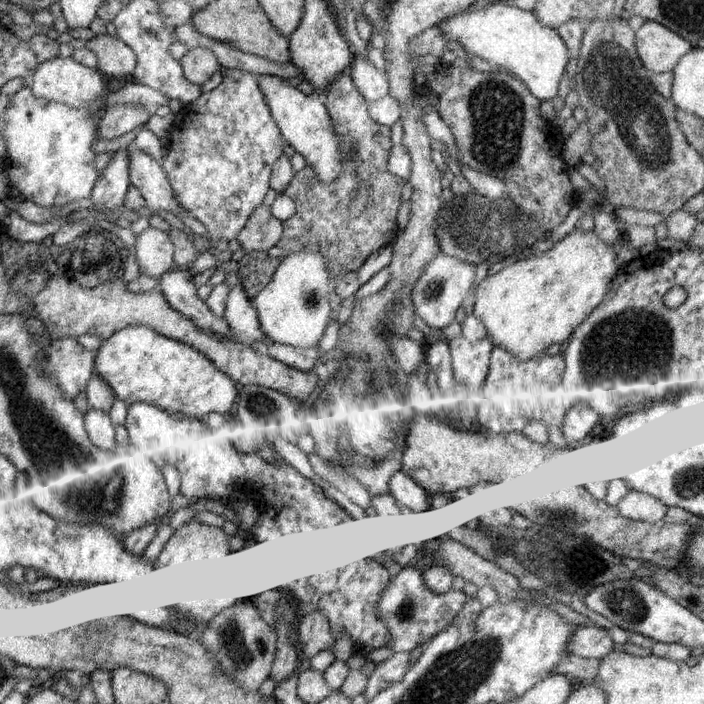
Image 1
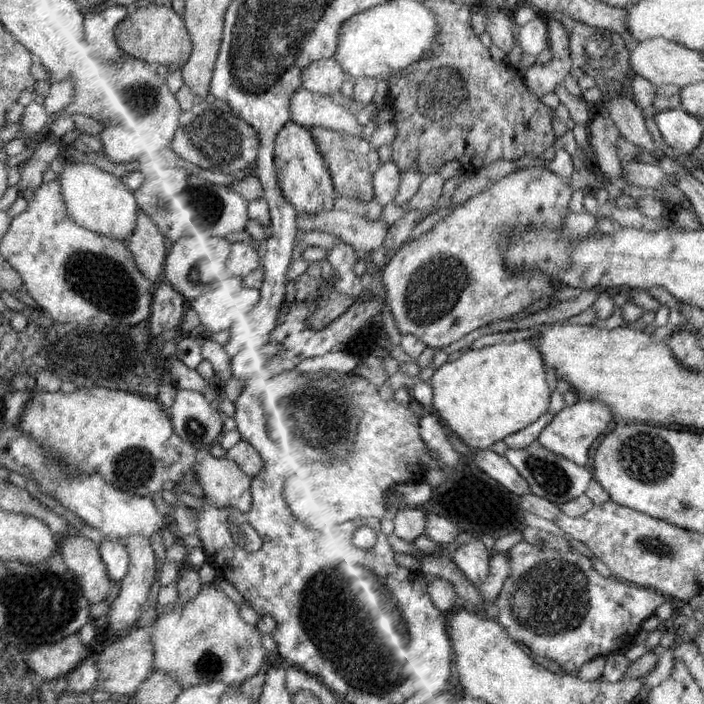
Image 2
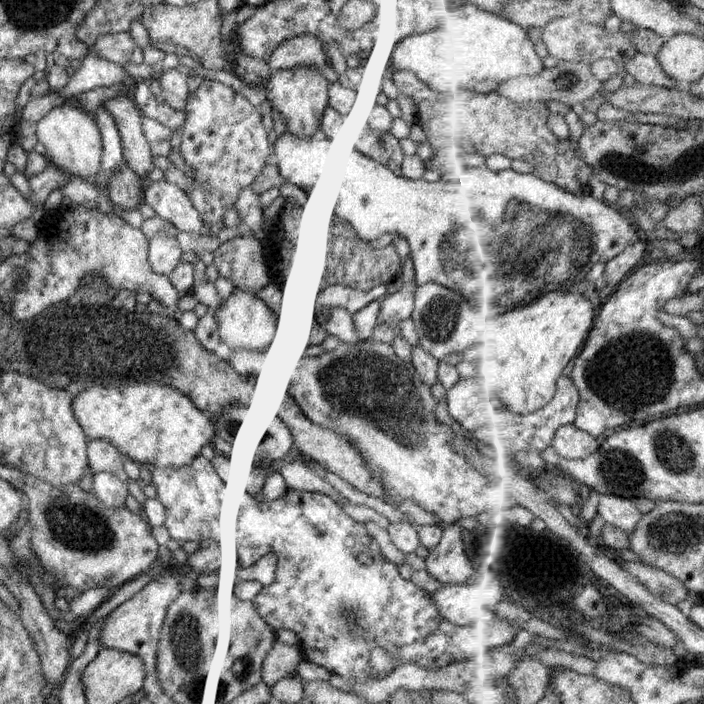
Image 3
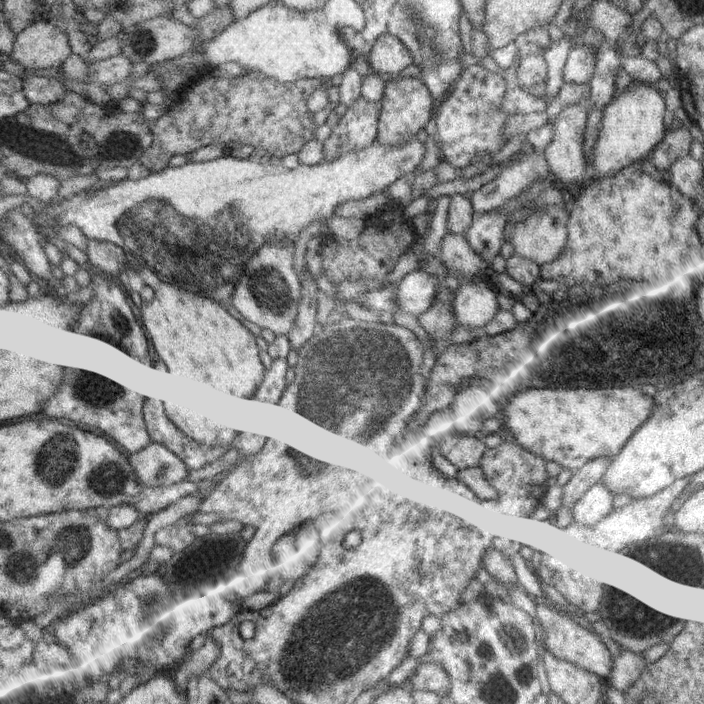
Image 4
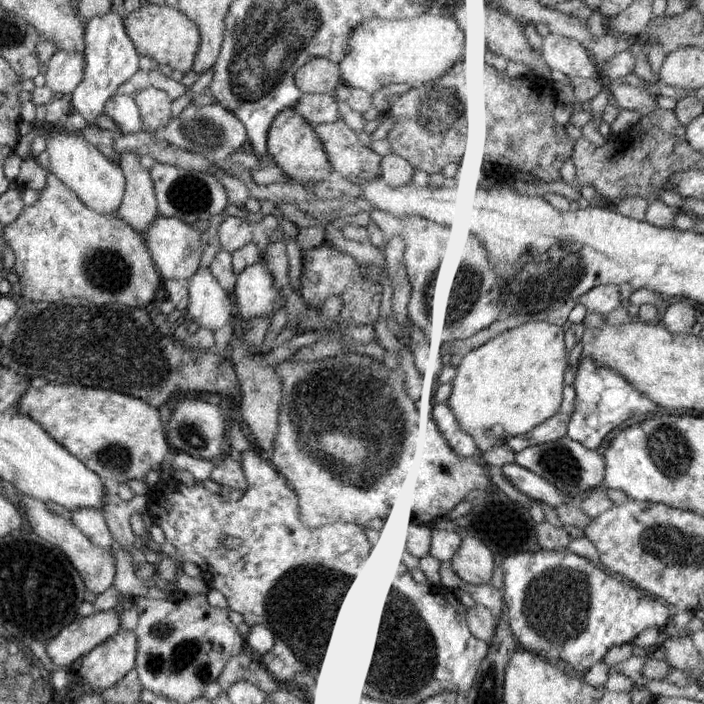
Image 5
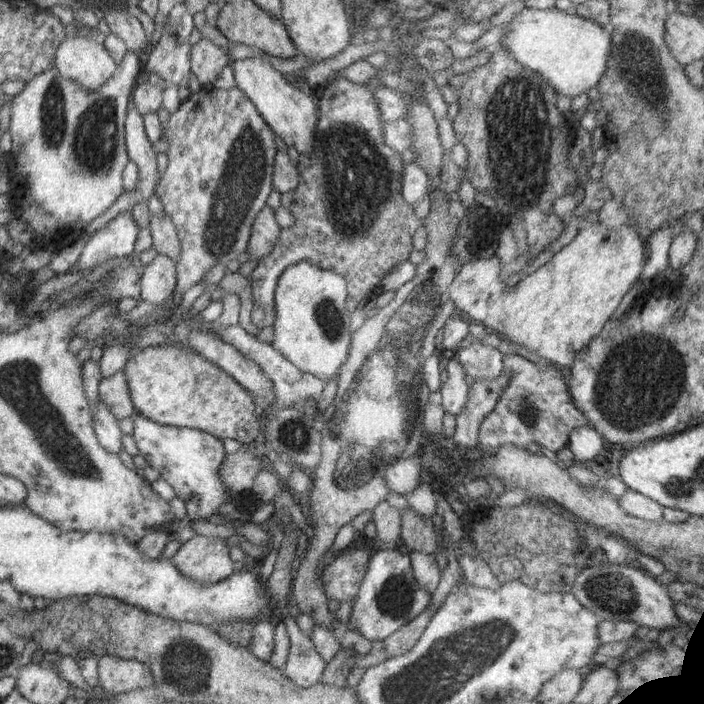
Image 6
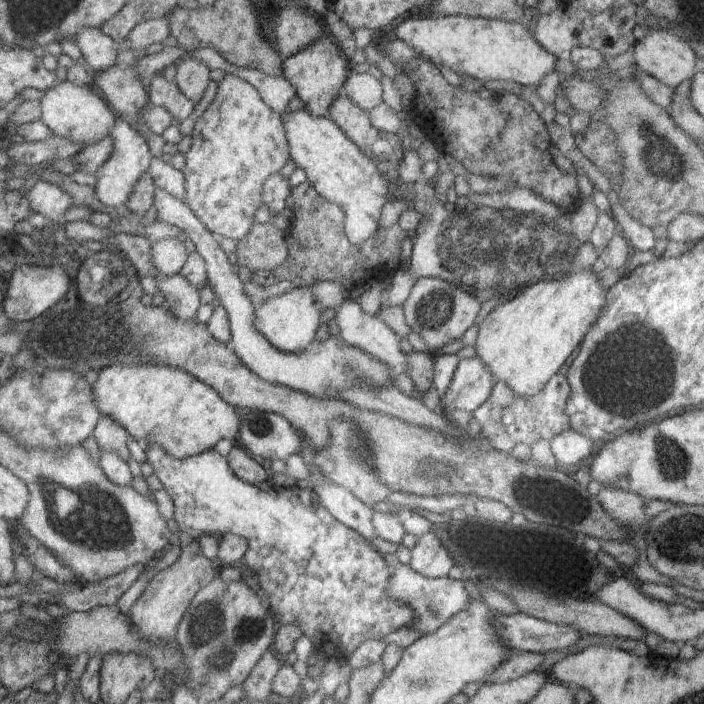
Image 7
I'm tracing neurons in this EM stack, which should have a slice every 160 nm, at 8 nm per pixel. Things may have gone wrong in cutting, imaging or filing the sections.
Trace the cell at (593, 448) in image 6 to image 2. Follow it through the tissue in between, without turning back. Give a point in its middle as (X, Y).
(554, 478)

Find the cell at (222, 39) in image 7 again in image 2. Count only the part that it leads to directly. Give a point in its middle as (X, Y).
(155, 34)

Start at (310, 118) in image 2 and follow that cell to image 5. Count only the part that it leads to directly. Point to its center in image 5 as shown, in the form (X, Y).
(320, 109)

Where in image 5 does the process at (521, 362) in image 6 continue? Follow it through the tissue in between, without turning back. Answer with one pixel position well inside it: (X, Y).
(553, 430)

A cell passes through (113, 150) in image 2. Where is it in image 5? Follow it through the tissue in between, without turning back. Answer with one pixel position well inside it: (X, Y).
(123, 110)

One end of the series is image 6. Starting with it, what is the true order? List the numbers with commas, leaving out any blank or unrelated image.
6, 1, 7, 3, 4, 5, 2

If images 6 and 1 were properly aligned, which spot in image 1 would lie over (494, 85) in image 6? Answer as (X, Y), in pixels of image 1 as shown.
(478, 78)

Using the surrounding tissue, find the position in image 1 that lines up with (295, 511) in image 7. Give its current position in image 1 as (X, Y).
(293, 486)

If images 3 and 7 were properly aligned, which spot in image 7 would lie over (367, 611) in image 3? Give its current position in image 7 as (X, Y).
(356, 603)

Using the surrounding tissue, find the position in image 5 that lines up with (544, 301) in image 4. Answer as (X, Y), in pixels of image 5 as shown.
(164, 309)

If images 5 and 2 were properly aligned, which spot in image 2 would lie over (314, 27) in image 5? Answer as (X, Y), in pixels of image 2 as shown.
(319, 15)

